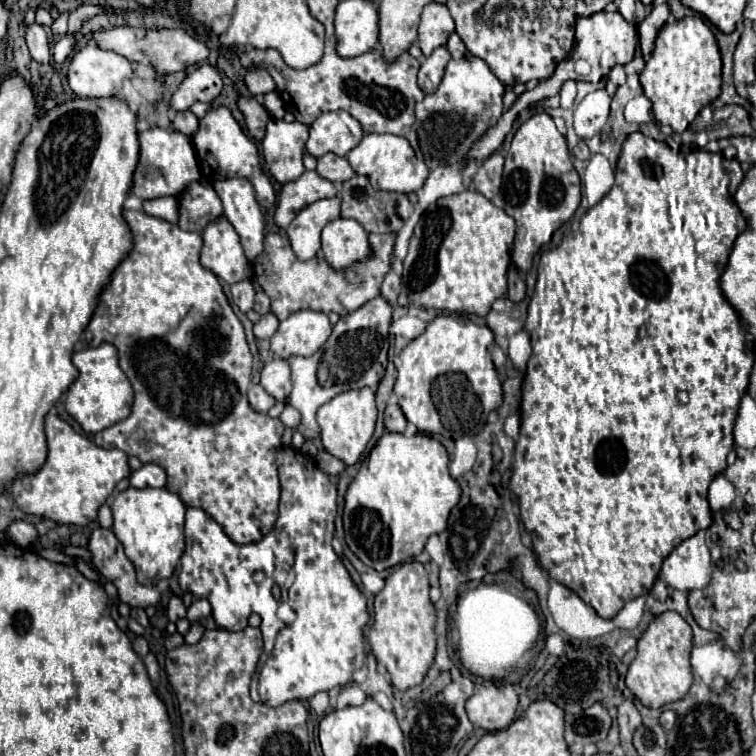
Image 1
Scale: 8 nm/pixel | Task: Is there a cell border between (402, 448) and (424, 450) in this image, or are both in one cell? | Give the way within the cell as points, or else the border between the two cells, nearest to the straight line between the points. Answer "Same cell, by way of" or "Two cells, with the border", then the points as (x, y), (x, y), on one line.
Same cell, by way of (413, 452)

